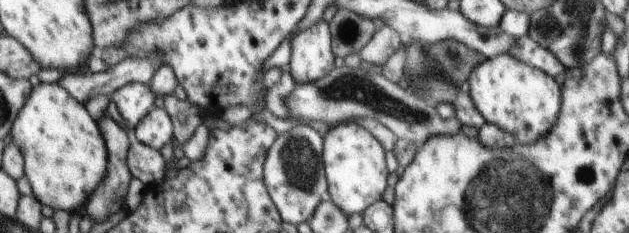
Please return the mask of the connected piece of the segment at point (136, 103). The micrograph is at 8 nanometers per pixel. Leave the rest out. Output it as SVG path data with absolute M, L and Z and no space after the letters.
M134 82L112 94L112 101L116 103L119 113L126 121L129 129L135 128L136 124L151 110L155 108L156 94L150 85Z

